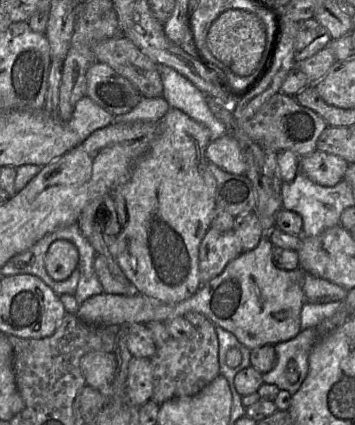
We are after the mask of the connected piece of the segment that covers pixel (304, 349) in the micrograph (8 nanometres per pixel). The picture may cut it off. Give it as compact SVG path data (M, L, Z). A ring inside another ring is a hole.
M305 329L291 340L274 345L276 363L272 370L262 374L265 384L274 384L280 390L295 394L305 380L309 364L310 350L316 344L316 330ZM286 372L298 372L299 377L295 383L290 383Z

